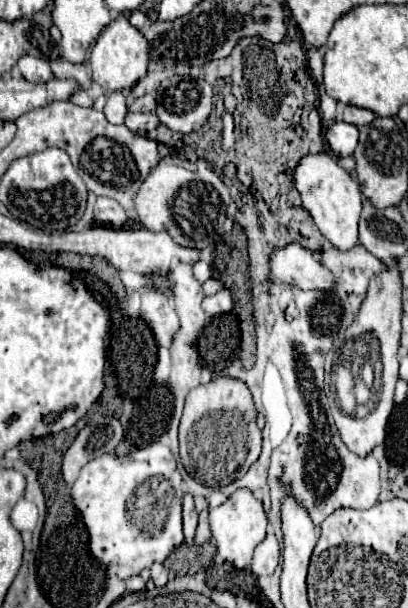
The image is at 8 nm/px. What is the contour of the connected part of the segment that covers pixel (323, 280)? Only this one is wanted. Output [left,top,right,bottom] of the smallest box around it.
[271,243,333,291]

